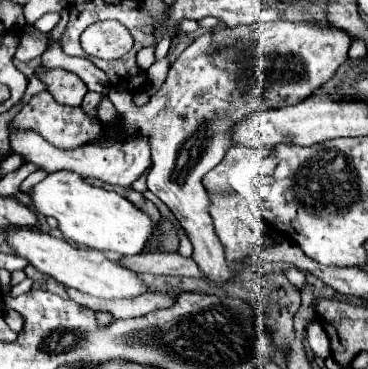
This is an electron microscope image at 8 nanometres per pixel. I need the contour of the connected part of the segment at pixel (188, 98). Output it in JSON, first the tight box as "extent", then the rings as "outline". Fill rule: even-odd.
{"extent":[110,21,352,287],"outline":[[[274,21],[274,23],[252,23],[238,27],[214,29],[210,33],[200,35],[180,57],[172,63],[168,77],[160,91],[156,91],[150,99],[150,105],[134,107],[132,95],[124,89],[110,89],[110,99],[114,107],[120,111],[120,127],[126,135],[144,135],[152,145],[152,169],[148,175],[148,189],[160,197],[170,211],[180,221],[186,231],[194,253],[192,259],[198,263],[202,271],[202,279],[210,285],[222,287],[230,283],[232,273],[228,269],[224,247],[214,233],[214,225],[208,213],[208,197],[202,185],[202,177],[214,169],[230,149],[230,129],[242,117],[250,117],[250,113],[258,113],[258,109],[278,109],[278,105],[296,105],[310,97],[324,83],[334,79],[336,71],[342,63],[348,61],[348,49],[352,43],[352,35],[334,27],[320,23],[290,23],[290,21]]]}

